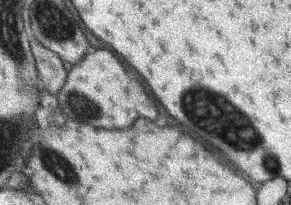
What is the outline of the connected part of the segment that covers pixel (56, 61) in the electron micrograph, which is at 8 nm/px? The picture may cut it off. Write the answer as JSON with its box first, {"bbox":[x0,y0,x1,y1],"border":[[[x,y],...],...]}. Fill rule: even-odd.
{"bbox":[31,37,72,96],"border":[[[35,37],[31,39],[31,50],[37,63],[42,85],[57,96],[60,89],[66,87],[72,65],[61,61],[61,57],[56,52],[45,48]]]}

